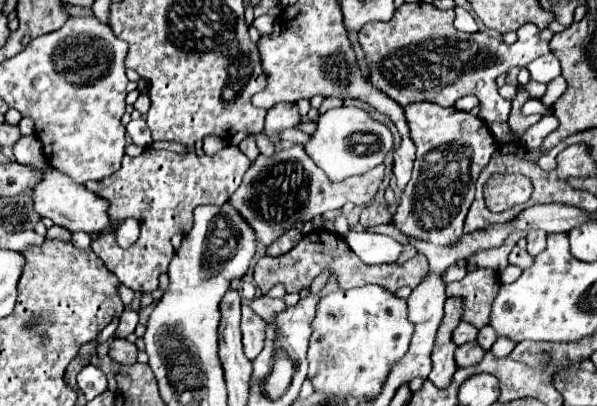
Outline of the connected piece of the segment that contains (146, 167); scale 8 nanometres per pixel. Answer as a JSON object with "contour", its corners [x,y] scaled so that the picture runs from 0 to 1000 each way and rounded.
{"contour":[[[382,357],[362,382],[332,387],[325,372],[295,382],[288,372],[258,372],[245,362],[238,382],[208,382],[204,411],[168,446],[147,446],[144,466],[184,495],[184,534],[198,549],[211,534],[235,544],[235,589],[214,608],[194,608],[188,579],[168,579],[154,594],[154,618],[178,648],[178,658],[221,717],[255,722],[265,712],[268,672],[278,672],[281,648],[291,628],[285,589],[291,574],[312,579],[322,564],[322,520],[332,505],[375,505],[385,475],[399,466],[409,426],[422,397],[395,362]]]}

